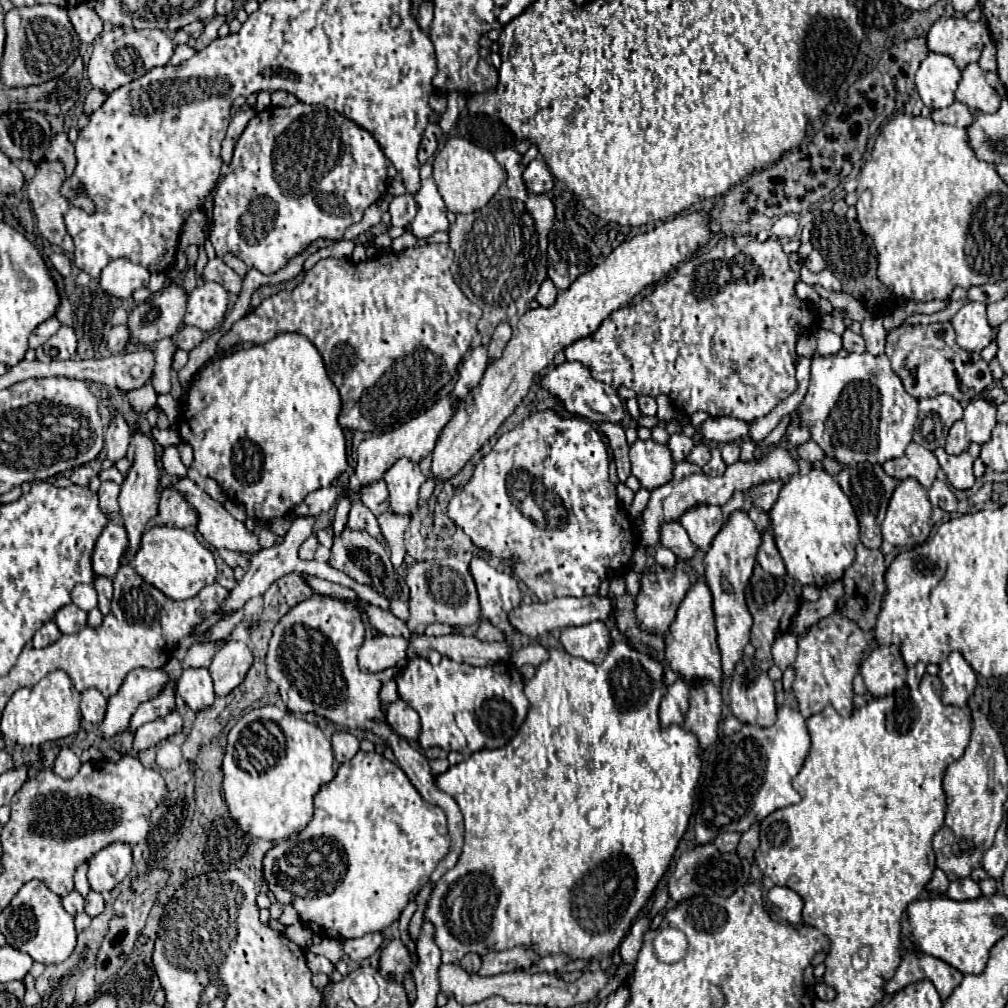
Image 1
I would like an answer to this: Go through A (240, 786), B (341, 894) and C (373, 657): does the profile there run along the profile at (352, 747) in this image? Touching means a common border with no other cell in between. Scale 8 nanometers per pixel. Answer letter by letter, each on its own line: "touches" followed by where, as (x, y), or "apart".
A: touches (332, 751)
B: touches (348, 759)
C: apart

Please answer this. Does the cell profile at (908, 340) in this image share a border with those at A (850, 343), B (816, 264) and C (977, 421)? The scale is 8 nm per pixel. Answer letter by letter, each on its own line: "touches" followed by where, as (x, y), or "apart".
A: apart
B: apart
C: touches (972, 399)

